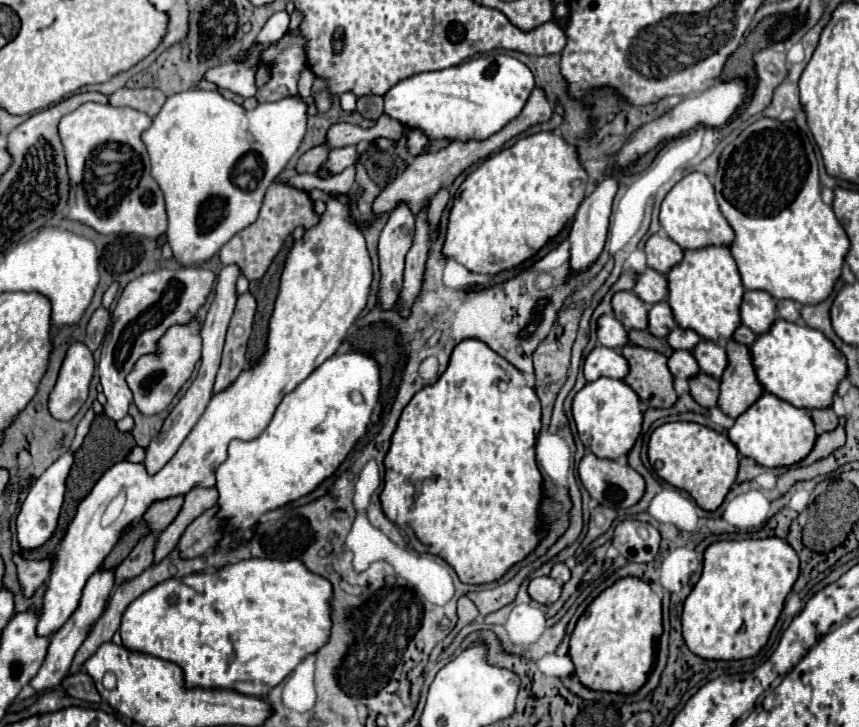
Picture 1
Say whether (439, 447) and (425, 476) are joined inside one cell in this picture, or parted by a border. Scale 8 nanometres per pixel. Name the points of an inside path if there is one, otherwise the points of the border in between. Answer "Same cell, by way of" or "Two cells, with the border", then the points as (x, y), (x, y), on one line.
Same cell, by way of (431, 458)

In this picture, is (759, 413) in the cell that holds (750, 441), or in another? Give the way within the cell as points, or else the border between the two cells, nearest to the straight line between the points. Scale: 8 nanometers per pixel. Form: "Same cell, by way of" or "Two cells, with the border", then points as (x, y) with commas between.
Same cell, by way of (760, 445), (764, 431)

